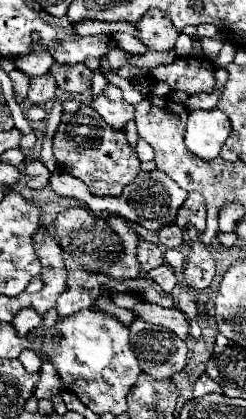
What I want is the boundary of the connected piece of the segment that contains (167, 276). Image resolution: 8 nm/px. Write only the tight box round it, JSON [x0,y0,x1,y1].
[149,263,177,291]

